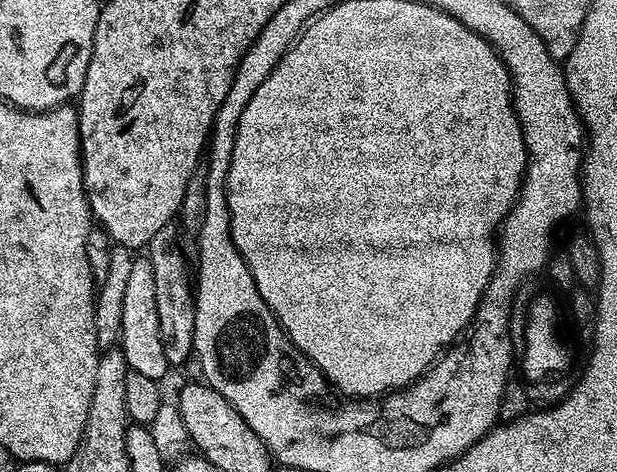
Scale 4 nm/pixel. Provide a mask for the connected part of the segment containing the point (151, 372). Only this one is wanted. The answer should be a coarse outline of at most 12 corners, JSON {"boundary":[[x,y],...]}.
{"boundary":[[126,266],[120,348],[131,370],[162,380],[156,272]]}

